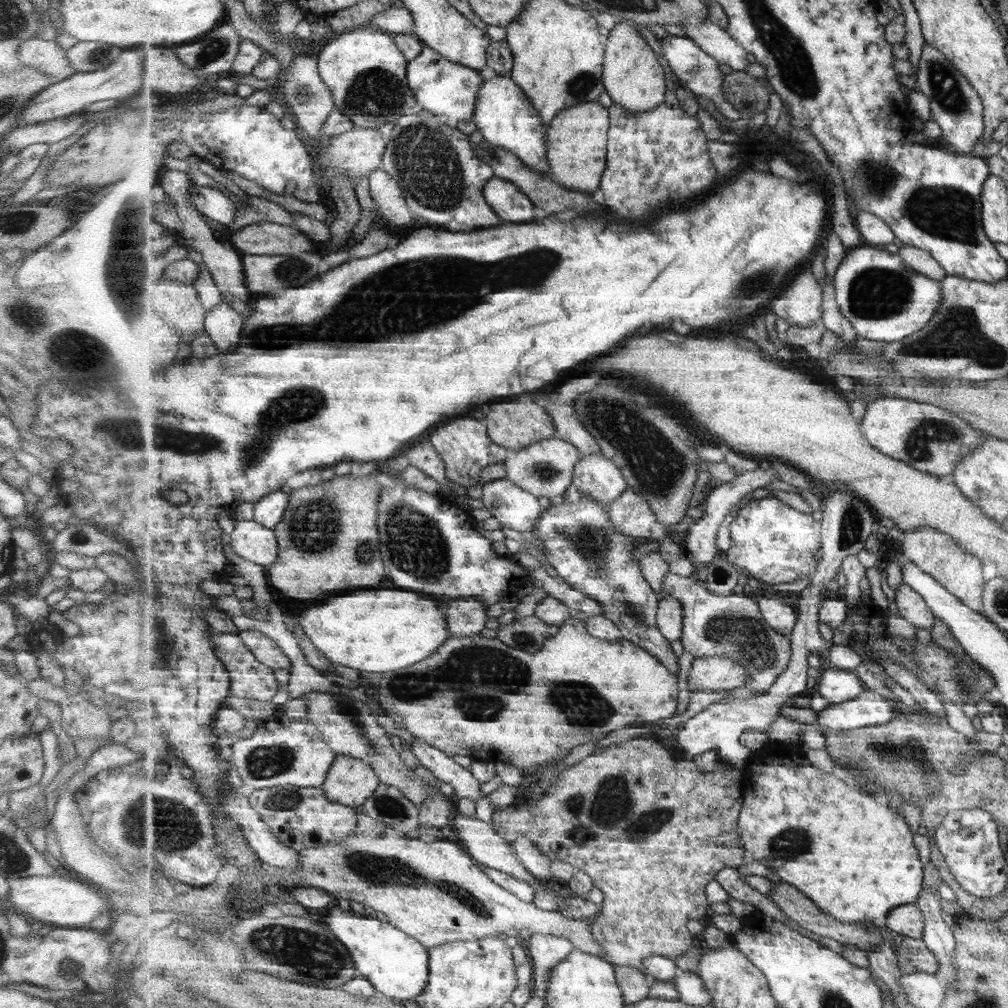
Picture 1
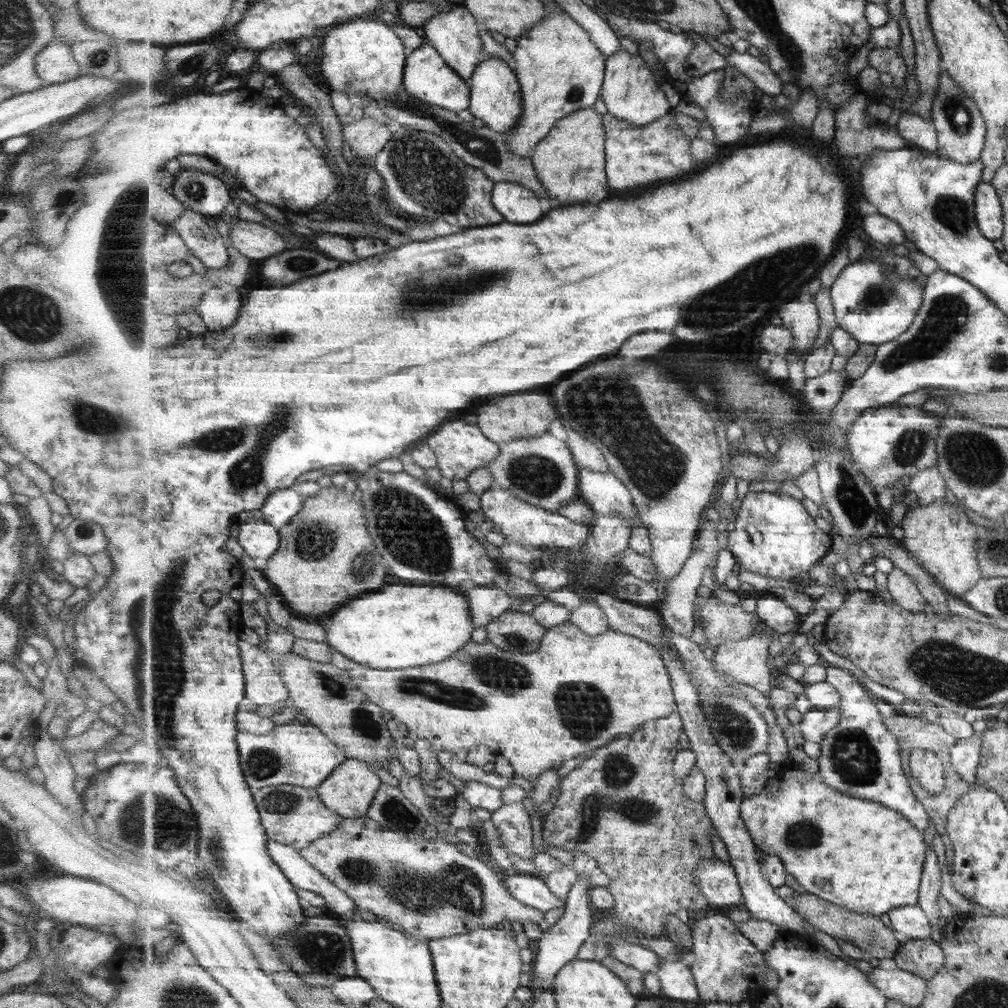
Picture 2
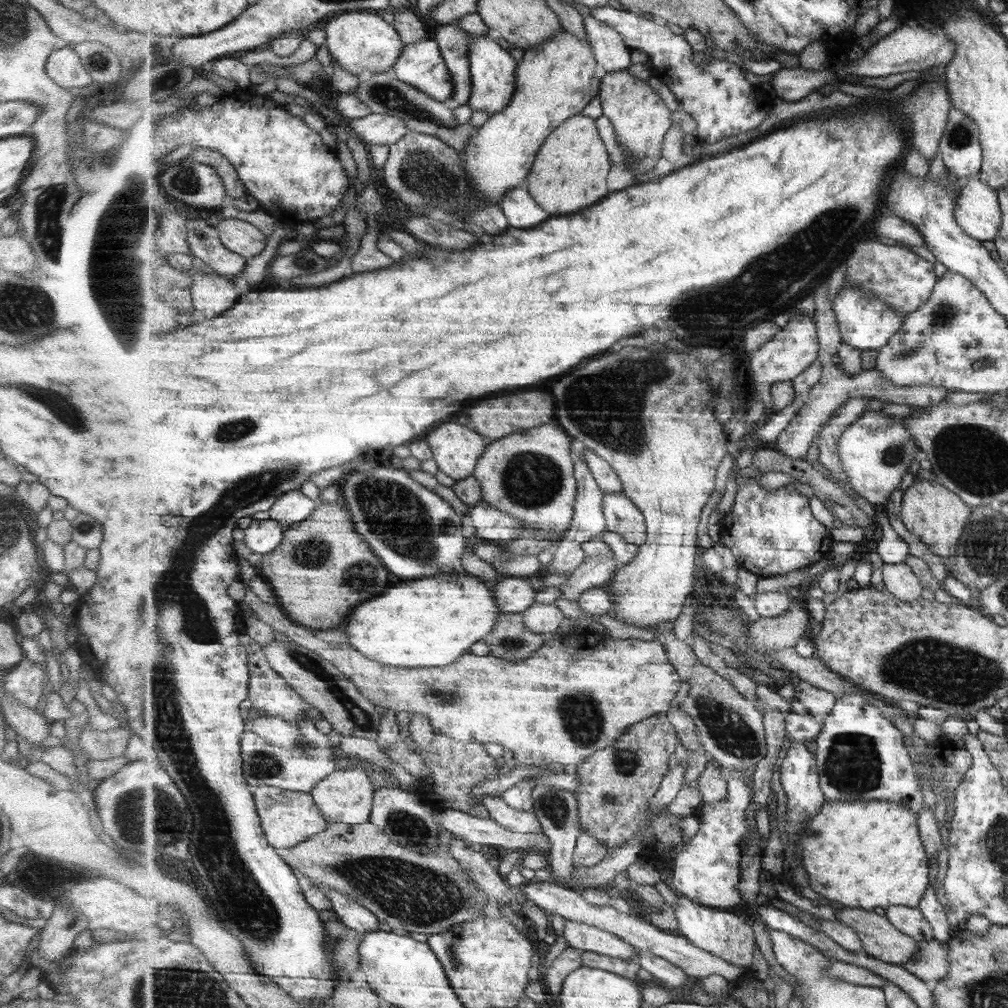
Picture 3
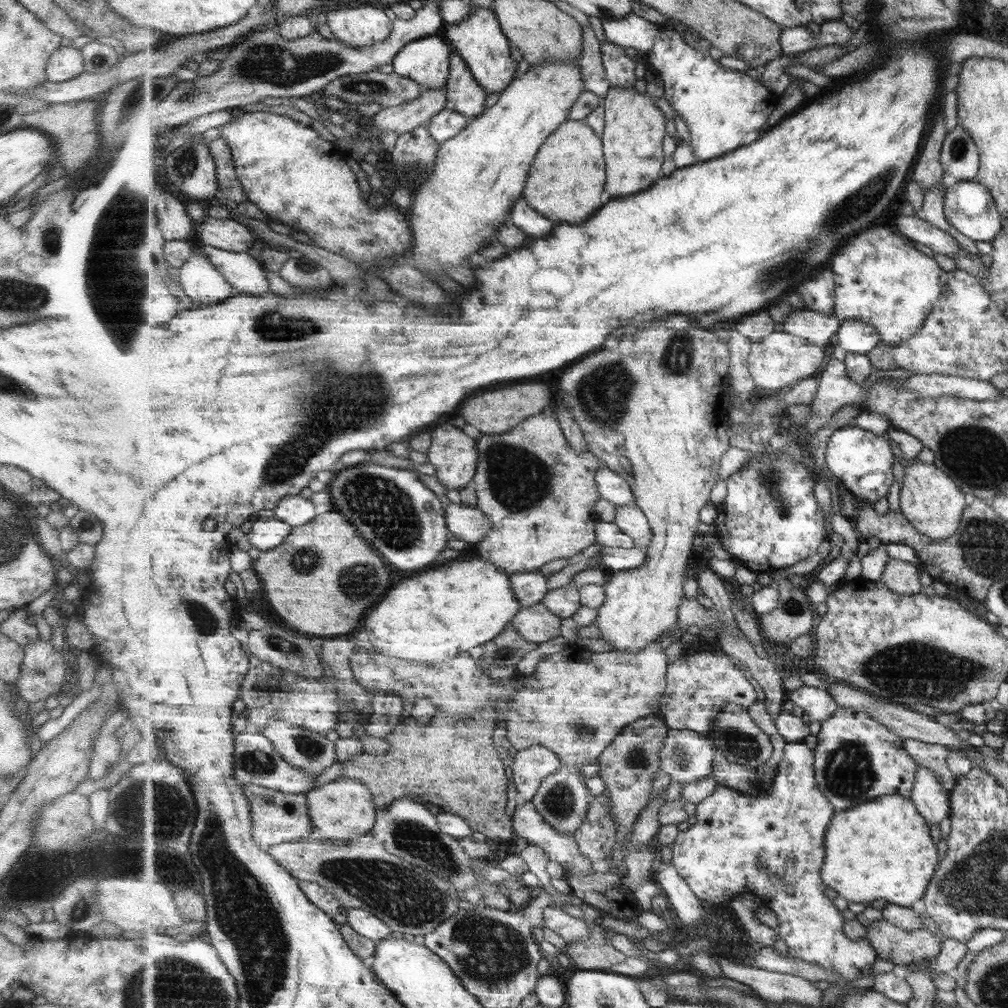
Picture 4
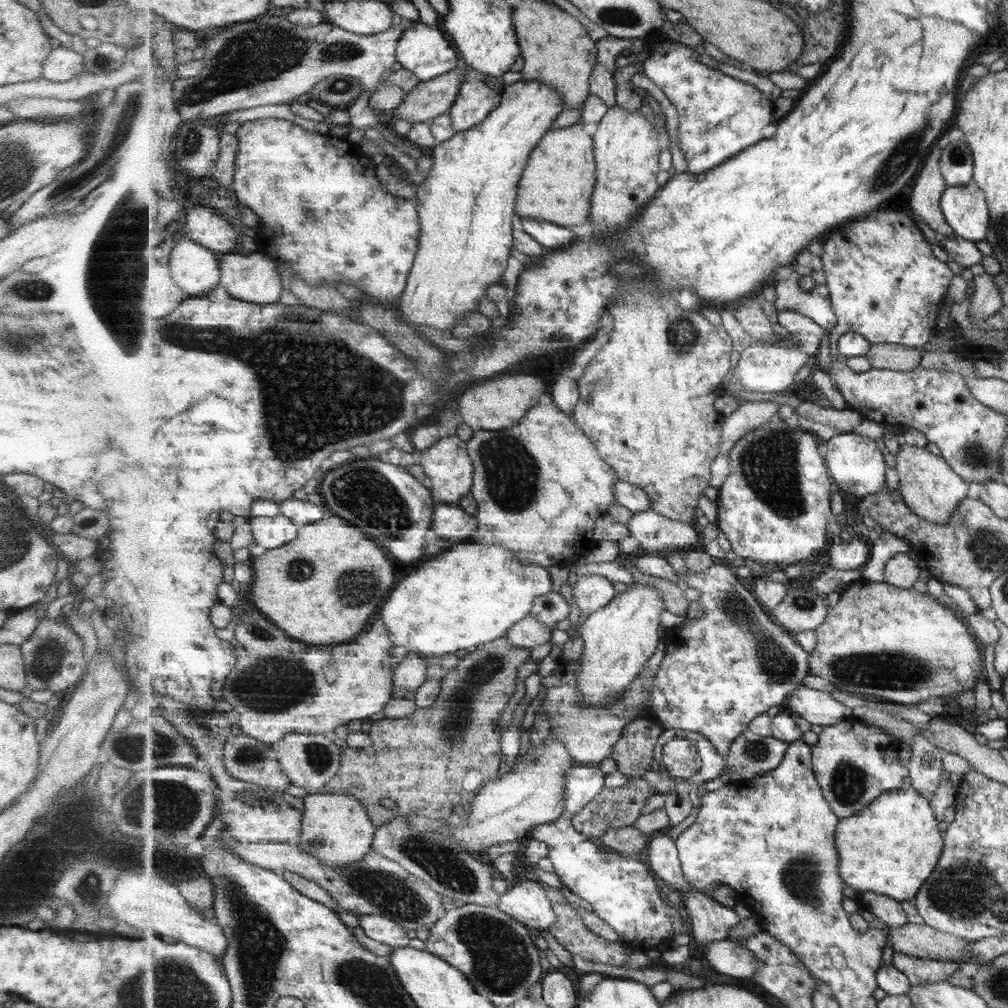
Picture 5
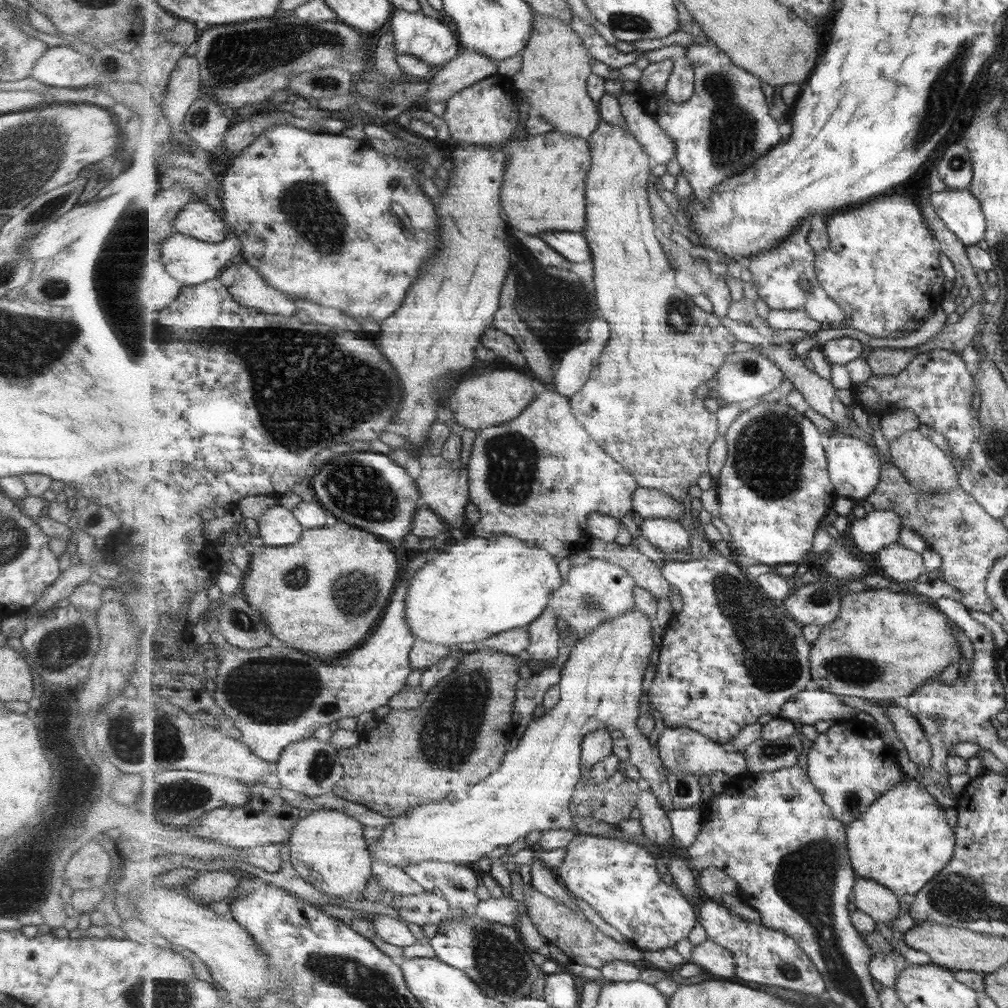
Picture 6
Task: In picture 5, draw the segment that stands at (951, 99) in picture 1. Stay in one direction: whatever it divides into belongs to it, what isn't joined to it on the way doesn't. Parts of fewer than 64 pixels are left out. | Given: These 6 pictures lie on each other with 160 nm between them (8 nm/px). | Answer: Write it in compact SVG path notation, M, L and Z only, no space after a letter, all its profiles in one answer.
M965 138L948 143L942 152L941 170L948 186L961 186L974 180L974 156Z

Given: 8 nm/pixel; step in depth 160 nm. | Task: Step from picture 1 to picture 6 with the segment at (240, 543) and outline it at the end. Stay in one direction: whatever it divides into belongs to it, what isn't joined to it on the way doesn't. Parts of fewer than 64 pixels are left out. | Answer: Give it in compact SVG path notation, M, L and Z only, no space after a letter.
M285 506L270 508L258 519L260 537L264 545L271 547L287 547L297 544L306 529Z

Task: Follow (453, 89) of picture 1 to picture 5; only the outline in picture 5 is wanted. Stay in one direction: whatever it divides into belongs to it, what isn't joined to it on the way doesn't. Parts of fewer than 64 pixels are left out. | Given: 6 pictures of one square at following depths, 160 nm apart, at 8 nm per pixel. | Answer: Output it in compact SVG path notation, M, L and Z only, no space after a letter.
M414 21L414 24L404 30L398 44L395 58L402 69L413 72L421 81L429 81L457 69L461 64L460 52L448 37L447 33L435 25Z

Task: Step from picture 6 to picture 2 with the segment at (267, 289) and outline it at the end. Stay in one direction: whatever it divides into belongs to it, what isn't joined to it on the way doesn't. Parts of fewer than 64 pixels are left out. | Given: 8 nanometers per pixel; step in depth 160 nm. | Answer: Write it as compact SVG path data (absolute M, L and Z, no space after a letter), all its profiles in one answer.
M188 209L171 225L208 269L228 266L231 258L227 255L227 244L215 226L207 224L205 215Z

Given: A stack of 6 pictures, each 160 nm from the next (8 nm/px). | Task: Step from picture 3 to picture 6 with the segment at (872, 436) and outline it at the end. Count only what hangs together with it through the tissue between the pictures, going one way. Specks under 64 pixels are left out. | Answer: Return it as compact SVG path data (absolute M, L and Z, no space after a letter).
M836 431L826 436L826 454L829 474L837 495L864 501L869 495L876 492L882 472L882 460L876 448L864 440Z

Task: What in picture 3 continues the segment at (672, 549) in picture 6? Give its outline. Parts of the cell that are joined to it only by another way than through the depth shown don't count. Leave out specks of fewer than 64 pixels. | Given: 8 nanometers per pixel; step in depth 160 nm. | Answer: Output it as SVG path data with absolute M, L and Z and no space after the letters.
M604 491L604 513L608 530L617 532L625 541L641 547L648 540L645 515L624 491Z

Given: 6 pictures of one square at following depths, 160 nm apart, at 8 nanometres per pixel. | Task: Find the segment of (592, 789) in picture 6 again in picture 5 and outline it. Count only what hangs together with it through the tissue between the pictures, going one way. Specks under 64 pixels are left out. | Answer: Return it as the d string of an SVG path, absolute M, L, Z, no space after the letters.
M625 784L605 788L581 812L571 817L574 828L590 840L601 840L601 835L611 828L625 828L635 824L642 815L648 794Z

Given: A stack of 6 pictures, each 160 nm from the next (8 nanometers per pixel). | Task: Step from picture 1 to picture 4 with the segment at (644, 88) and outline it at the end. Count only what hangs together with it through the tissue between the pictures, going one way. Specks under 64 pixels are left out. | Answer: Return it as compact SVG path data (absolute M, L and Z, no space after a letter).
M611 87L605 99L603 99L606 112L606 127L601 134L604 144L608 179L606 180L607 192L613 196L625 197L636 195L651 188L662 174L662 164L665 162L663 154L663 140L667 136L667 118L657 106L655 97L647 96L647 93L637 92L634 87Z

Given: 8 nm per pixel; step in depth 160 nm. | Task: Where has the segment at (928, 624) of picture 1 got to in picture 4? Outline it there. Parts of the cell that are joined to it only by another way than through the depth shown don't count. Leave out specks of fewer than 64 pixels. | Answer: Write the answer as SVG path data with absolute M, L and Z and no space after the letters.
M891 559L882 574L882 582L893 592L901 595L923 593L923 584L919 580L920 568L909 561Z

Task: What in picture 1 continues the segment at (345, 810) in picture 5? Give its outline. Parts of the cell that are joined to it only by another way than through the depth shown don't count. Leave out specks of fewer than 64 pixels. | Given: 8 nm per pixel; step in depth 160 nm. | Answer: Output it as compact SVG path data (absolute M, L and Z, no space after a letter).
M337 755L322 787L332 801L356 808L363 807L381 783L380 776L365 760Z

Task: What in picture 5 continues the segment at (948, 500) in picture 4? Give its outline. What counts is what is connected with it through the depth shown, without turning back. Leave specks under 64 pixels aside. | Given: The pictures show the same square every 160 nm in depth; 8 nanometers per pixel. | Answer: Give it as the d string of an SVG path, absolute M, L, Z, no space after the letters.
M901 444L895 458L904 501L921 518L935 524L943 524L953 516L959 503L968 497L969 483L959 473L953 471L945 458L935 456L926 447Z

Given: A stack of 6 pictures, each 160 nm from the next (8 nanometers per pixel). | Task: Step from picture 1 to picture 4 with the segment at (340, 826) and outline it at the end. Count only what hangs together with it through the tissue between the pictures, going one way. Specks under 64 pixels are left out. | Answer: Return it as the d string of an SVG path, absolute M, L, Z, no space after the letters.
M242 784L248 796L253 817L254 839L264 848L283 843L299 842L316 836L306 794L289 794L277 789L265 788L258 784Z

